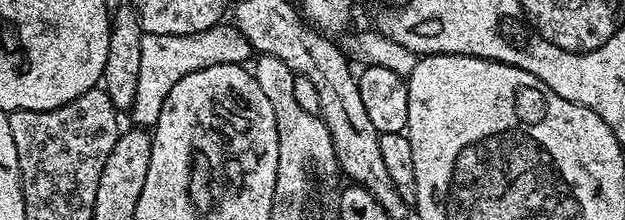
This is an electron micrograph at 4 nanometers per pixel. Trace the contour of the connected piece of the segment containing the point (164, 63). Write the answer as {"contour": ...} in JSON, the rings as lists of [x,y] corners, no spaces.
{"contour":[[[218,24],[210,30],[198,34],[183,36],[163,36],[162,34],[146,34],[141,36],[141,55],[139,56],[139,88],[135,92],[135,104],[131,111],[136,125],[141,128],[152,128],[159,120],[159,112],[163,108],[163,100],[167,100],[167,92],[183,80],[191,72],[199,72],[203,68],[214,65],[218,61],[217,42],[233,42],[232,61],[245,64],[250,61],[251,47],[237,29],[236,25]]]}

